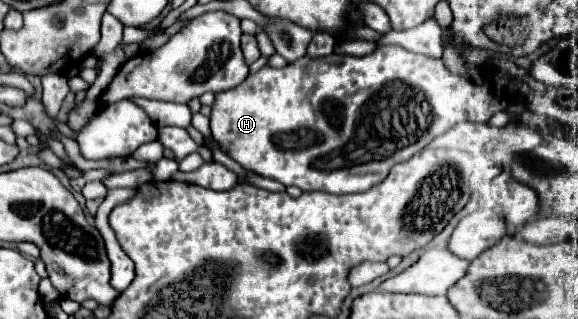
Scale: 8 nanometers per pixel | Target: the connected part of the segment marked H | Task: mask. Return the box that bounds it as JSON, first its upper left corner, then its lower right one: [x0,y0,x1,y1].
[211,46,507,194]

